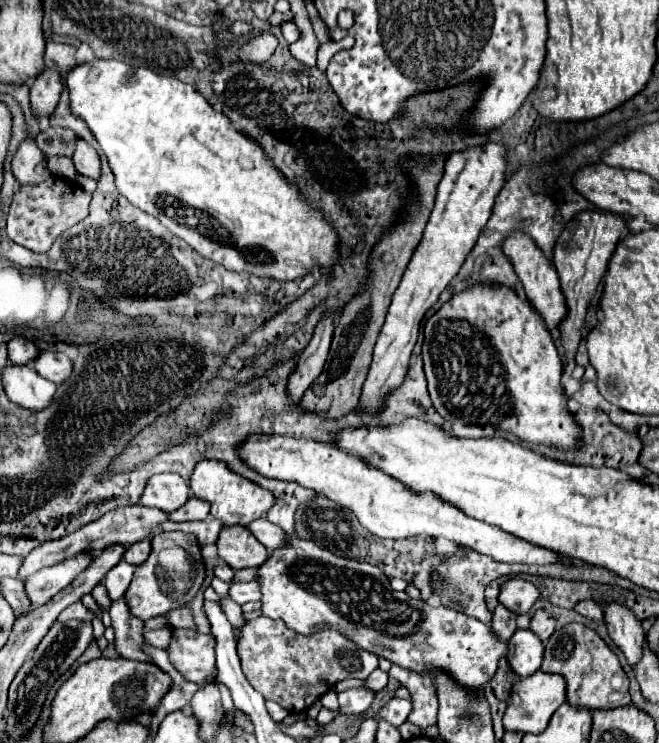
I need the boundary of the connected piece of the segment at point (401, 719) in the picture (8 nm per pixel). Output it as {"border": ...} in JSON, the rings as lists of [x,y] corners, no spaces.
{"border":[[[392,698],[390,702],[384,704],[384,708],[378,712],[378,718],[390,722],[392,726],[400,726],[406,722],[408,714],[412,710],[410,700],[400,700],[400,698]]]}

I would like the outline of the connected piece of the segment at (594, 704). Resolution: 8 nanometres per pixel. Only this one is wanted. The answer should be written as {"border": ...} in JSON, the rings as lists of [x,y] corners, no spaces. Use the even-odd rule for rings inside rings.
{"border":[[[572,622],[550,636],[550,640],[546,642],[540,670],[560,674],[566,680],[566,702],[570,706],[596,710],[596,708],[620,708],[630,704],[628,678],[616,654],[594,630],[584,628],[582,624]]]}

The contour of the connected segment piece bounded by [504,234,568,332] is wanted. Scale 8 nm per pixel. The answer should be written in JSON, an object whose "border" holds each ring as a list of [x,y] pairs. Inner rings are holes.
{"border":[[[524,234],[508,236],[508,240],[504,242],[504,252],[510,256],[510,262],[524,286],[526,298],[532,304],[532,308],[538,312],[538,316],[544,320],[544,324],[550,332],[558,330],[560,324],[568,316],[568,306],[566,306],[562,288],[560,288],[560,278],[558,278],[558,272],[554,270],[554,266],[546,260],[546,256],[538,250],[538,246]]]}

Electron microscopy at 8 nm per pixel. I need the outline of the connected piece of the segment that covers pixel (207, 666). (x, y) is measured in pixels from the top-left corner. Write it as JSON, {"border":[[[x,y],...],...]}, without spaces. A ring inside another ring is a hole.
{"border":[[[180,632],[180,636],[172,636],[168,656],[186,680],[204,684],[206,680],[218,676],[214,646],[214,636],[200,632]]]}

